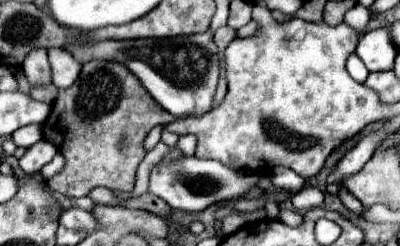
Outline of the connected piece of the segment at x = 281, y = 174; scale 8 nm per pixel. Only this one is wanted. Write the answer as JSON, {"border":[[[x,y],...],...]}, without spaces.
{"border":[[[276,167],[276,169],[272,169],[270,181],[272,181],[274,187],[286,189],[286,191],[292,191],[292,193],[296,193],[296,191],[300,191],[304,187],[304,179],[298,177],[298,173],[294,173],[288,167]]]}

